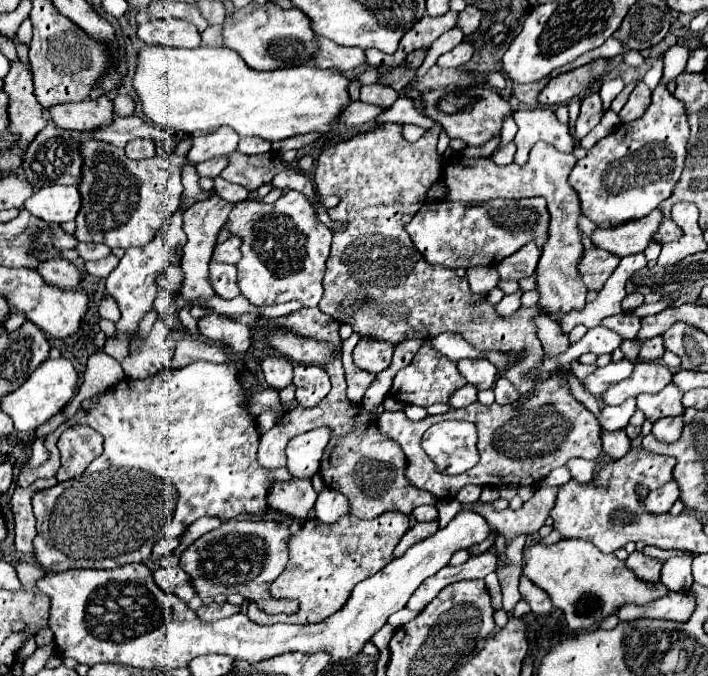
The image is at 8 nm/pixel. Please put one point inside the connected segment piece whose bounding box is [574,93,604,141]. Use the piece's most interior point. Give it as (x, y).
(591, 113)

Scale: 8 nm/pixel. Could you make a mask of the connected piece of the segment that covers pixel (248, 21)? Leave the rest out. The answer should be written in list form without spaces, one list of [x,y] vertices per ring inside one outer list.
[[[266,1],[264,5],[250,3],[226,15],[222,25],[222,37],[224,47],[234,49],[246,61],[246,65],[256,71],[314,65],[312,57],[316,53],[316,35],[310,27],[310,19],[300,9],[286,11],[272,1]]]

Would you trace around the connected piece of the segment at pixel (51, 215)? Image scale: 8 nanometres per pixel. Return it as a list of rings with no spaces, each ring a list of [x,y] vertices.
[[[56,183],[38,189],[30,199],[26,199],[24,209],[38,219],[50,223],[66,223],[76,219],[80,203],[82,199],[78,187]]]

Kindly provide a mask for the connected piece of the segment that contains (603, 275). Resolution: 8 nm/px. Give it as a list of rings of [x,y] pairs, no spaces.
[[[592,247],[592,249],[584,249],[584,255],[578,263],[578,273],[588,289],[600,291],[604,287],[604,283],[608,281],[608,277],[618,267],[618,263],[620,263],[620,259],[614,257],[612,253]]]

